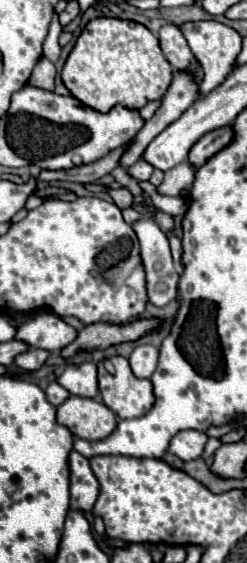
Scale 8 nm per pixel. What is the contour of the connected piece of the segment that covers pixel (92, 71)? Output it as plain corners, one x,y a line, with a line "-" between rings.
99,17
87,23
63,67
63,83
83,105
109,113
115,105
139,111
149,101
165,95
173,69
165,59
157,37
141,23

